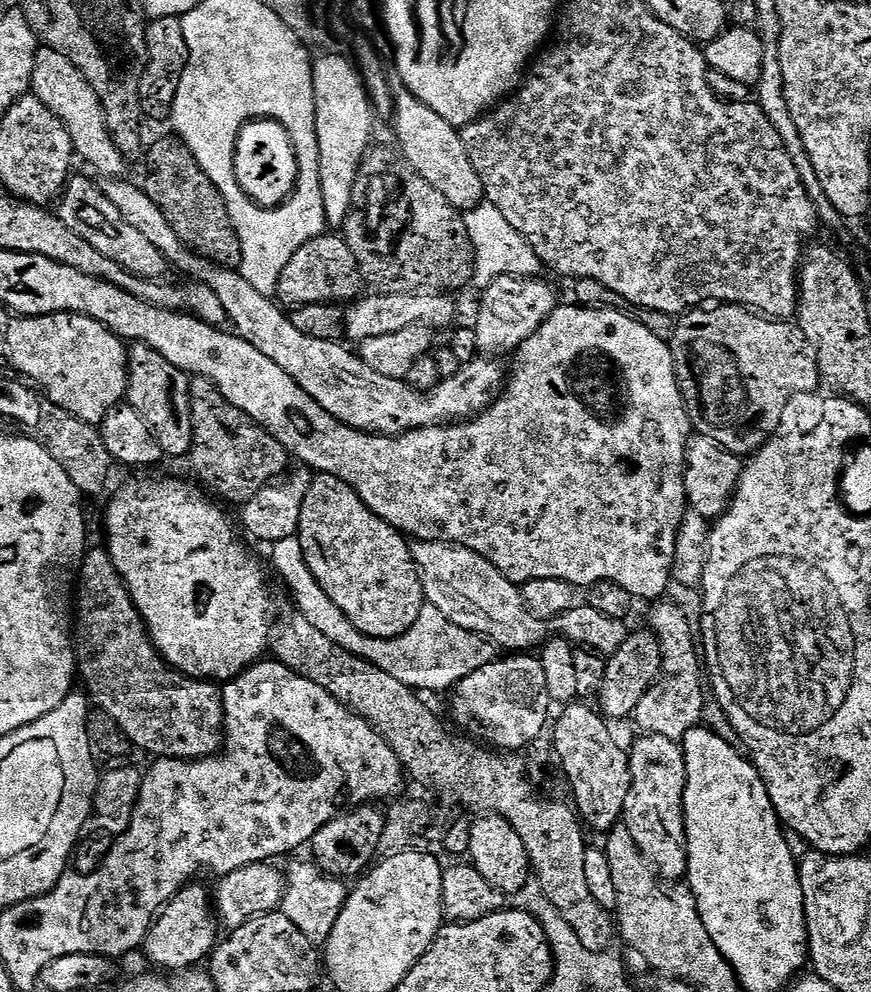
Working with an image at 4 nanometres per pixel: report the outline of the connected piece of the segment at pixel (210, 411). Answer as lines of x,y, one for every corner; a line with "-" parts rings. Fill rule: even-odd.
201,376
191,377
190,398
194,422
190,461
196,467
197,474
218,495
237,502
249,500
258,494
258,490
279,481
289,471
290,457
282,442
258,426
250,414
242,414
238,406
228,402
214,382

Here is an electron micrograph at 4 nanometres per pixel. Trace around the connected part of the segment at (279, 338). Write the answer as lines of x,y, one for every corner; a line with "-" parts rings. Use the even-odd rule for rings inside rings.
112,178
103,185
106,198
118,206
122,218
126,218
126,222
130,222
134,230
139,230
155,248
162,250
175,271
177,268
195,283
210,286
210,290
218,294
235,335
250,342
250,346
261,351
266,358
273,359
306,394
344,425
360,432
400,436
434,424
470,420
485,412
500,395
506,383
506,368
504,372
499,364
501,361
496,358
475,358
463,365
458,374
443,377
428,392
419,392
405,380
375,373
359,353
348,350
344,347
347,345
339,341
306,338
306,334
294,326
291,315
287,311
284,313
285,309
273,297
258,294
239,270
224,268
186,247
178,234
174,234
170,222
166,222
166,214
158,210
139,183
131,184
130,181
128,178

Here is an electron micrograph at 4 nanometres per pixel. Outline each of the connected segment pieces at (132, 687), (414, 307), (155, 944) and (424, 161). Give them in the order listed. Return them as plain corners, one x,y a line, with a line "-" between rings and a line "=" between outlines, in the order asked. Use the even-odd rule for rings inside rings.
89,547
84,554
84,561
80,567
78,577
78,595
74,600
74,647
76,650
76,667
78,669
79,679
84,680
83,687
87,695
94,701
95,707
101,712
110,714
114,722
126,734
126,738
137,749
141,748
144,752
153,752
151,755
156,758
167,758
169,760
204,760
208,756
215,756
224,747
224,693
213,681
196,680
192,676
187,676
176,669
171,668
166,661
160,657
160,652
152,645
152,638
148,634
148,628
144,625
144,619
140,616
135,602
132,600
130,590
126,582
121,578
120,572
114,566
110,554
103,547
=
380,292
365,295
347,305
344,313
344,335
350,341
363,342
366,339
381,337
384,334
397,334
406,327
424,325
433,330
448,328
456,320
456,304
451,295
443,292
407,292
394,294
=
189,882
184,885
182,891
174,894
174,898
152,923
148,937
143,942
142,952
157,964
157,969
187,970
203,965
217,946
218,917
214,907
214,896
211,891
208,890
208,893
202,885
196,883
200,882
=
404,90
401,93
396,96
394,113
396,140
400,143
399,155
460,213
467,214
479,204
485,203
482,178
478,178
478,170
474,170
474,162
470,162
470,154
460,137
461,129
446,122
446,118
434,114
430,106
426,106
411,92

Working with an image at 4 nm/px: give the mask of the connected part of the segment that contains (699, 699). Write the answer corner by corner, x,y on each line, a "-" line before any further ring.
657,603
653,607
657,608
652,612
650,624
651,631
656,633
660,643
664,669
660,671
660,677
650,686
642,702
638,702
634,720
644,727
645,733
662,734
666,738
680,742
687,732
701,727
706,676
702,671
702,656
698,651
698,636
694,631
694,624
688,621
687,614
678,605
664,603

